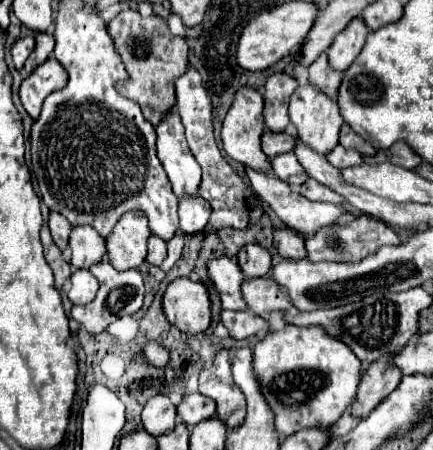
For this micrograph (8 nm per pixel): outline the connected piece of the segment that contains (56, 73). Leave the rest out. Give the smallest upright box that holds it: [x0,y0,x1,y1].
[18,58,66,120]

